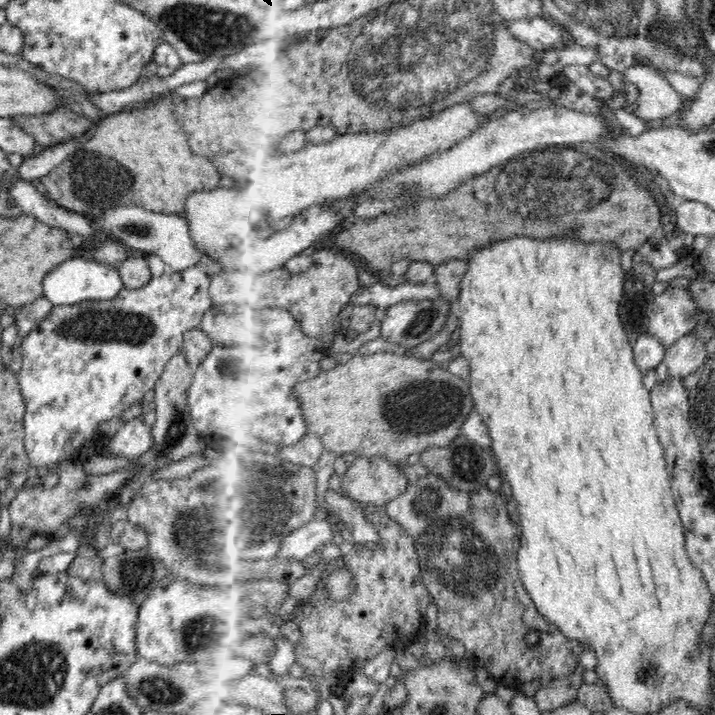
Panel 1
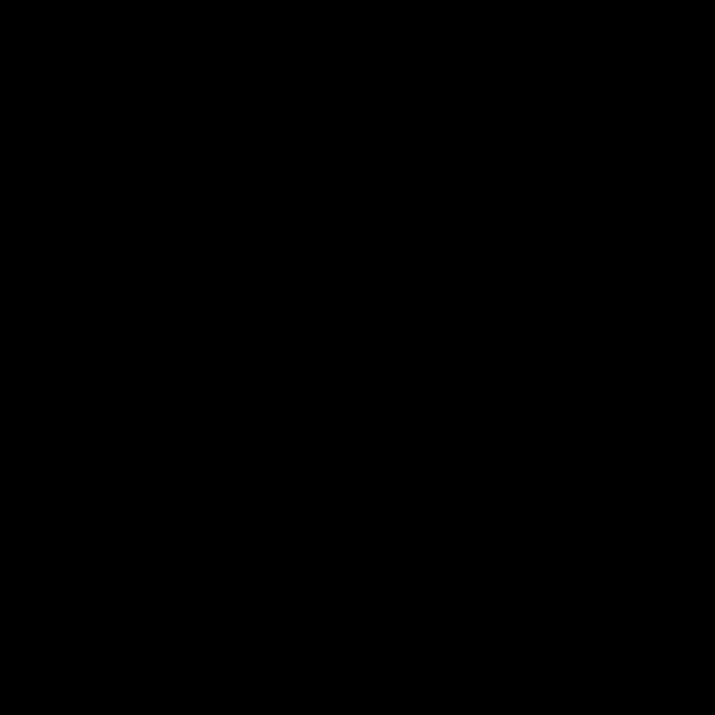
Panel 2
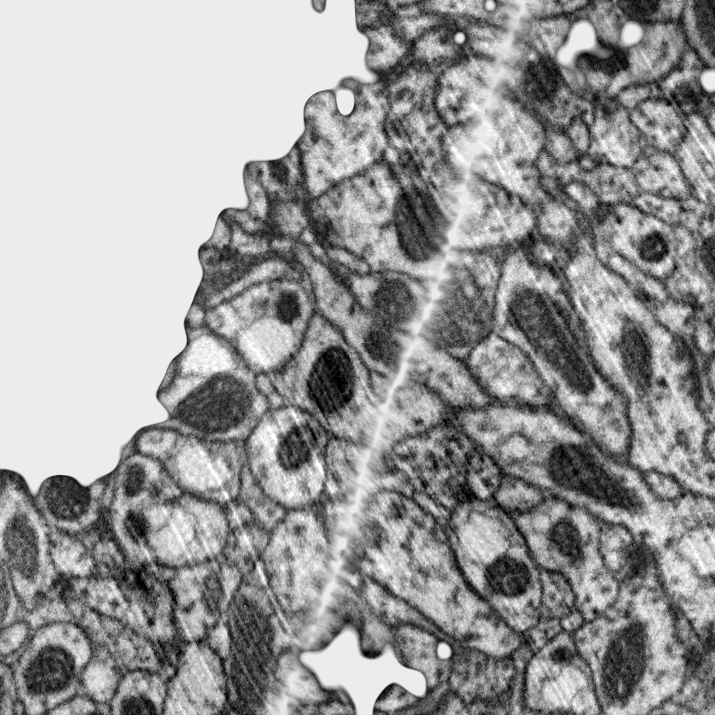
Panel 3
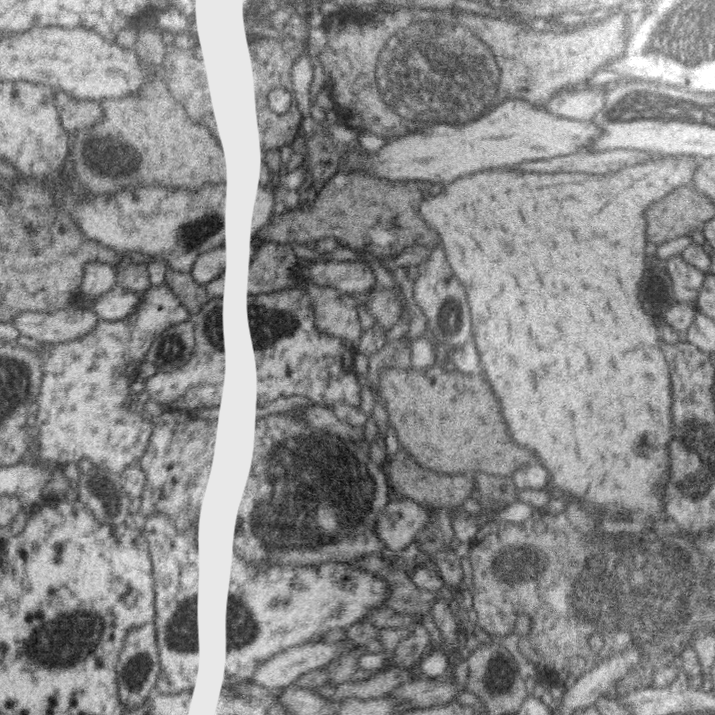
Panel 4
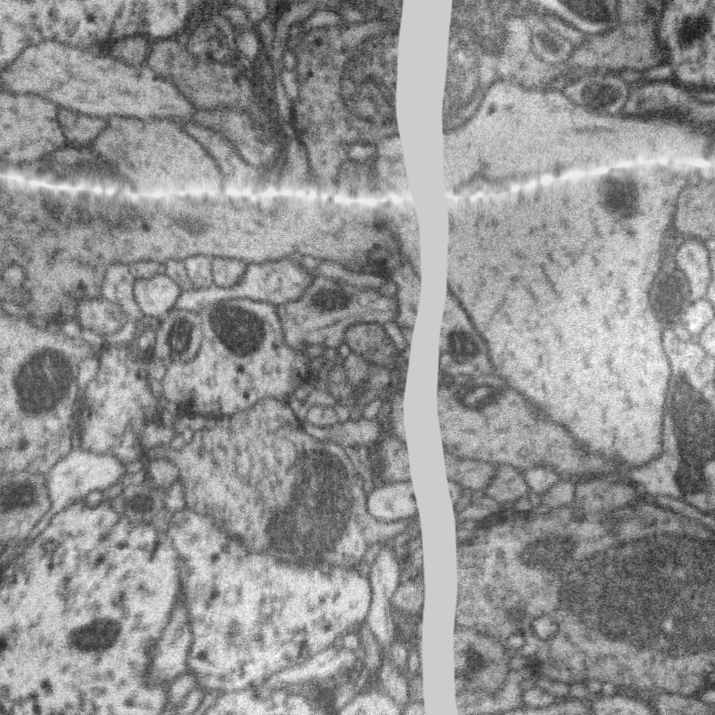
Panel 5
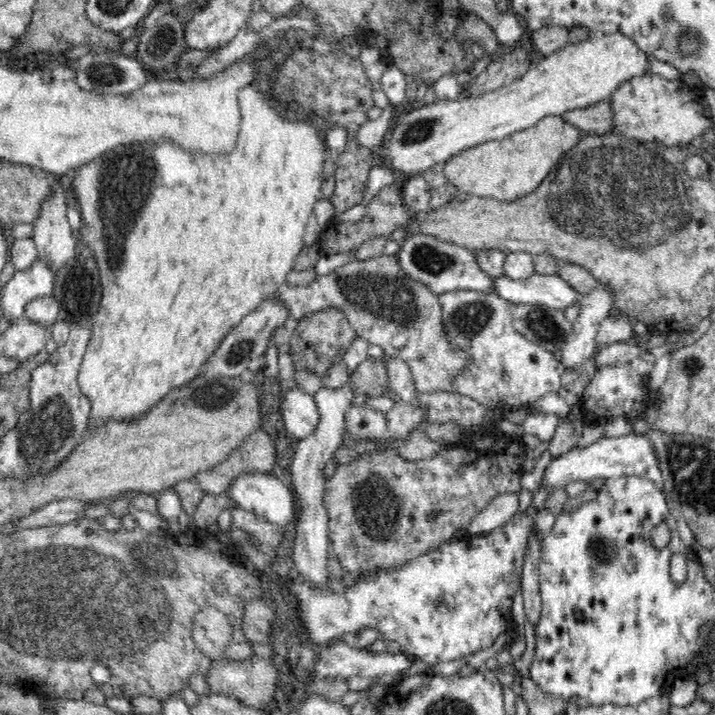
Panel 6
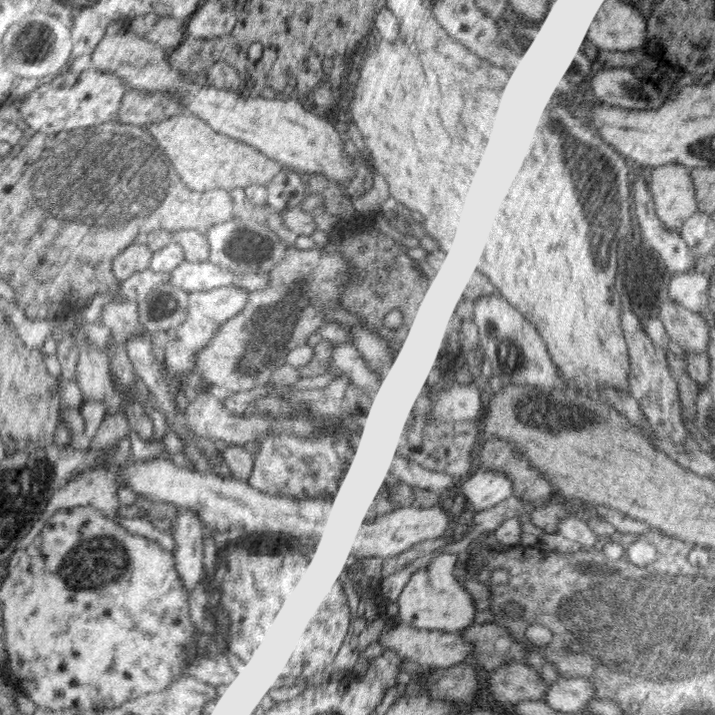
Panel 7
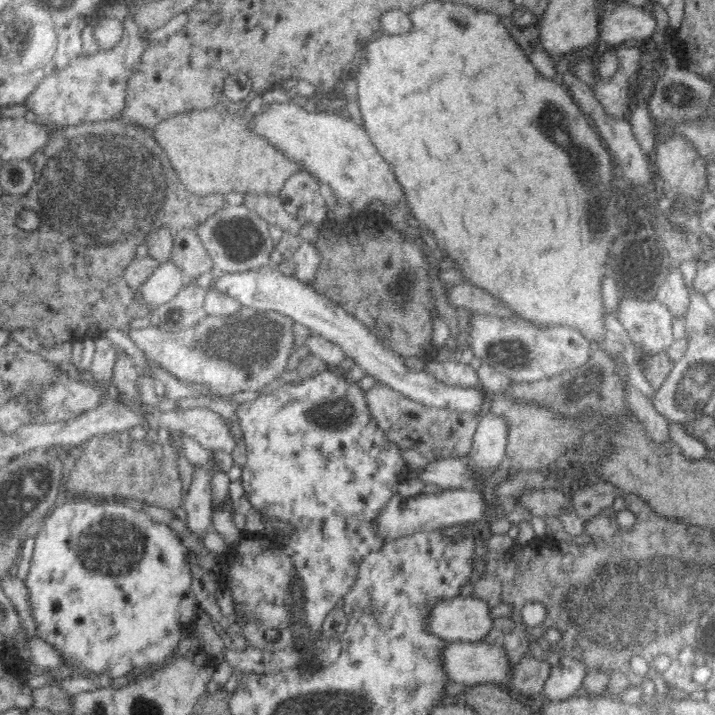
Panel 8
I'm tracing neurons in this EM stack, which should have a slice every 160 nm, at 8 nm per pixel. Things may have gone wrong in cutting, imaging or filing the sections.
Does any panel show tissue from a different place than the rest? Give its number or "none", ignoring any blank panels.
3

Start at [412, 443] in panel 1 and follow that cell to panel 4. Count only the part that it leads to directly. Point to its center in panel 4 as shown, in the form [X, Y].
[444, 425]

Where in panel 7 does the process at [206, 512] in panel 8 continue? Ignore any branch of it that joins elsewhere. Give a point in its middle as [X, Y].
[189, 531]

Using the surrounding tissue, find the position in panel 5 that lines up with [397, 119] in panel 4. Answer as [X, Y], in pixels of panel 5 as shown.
[351, 132]

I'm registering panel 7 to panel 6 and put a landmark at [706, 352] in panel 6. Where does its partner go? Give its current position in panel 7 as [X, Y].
[6, 346]

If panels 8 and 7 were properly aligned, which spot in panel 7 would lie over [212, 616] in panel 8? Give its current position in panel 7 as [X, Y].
[216, 636]

